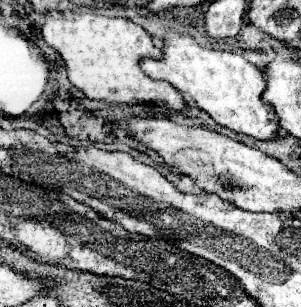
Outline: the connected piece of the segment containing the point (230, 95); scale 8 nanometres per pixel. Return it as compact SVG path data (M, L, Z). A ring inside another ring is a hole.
M168 28L164 36L162 60L142 58L140 68L150 78L170 82L176 90L192 98L198 108L208 112L220 126L226 126L240 134L248 134L258 140L268 140L278 134L280 126L274 110L260 100L266 84L264 74L236 52L200 46L188 32Z

